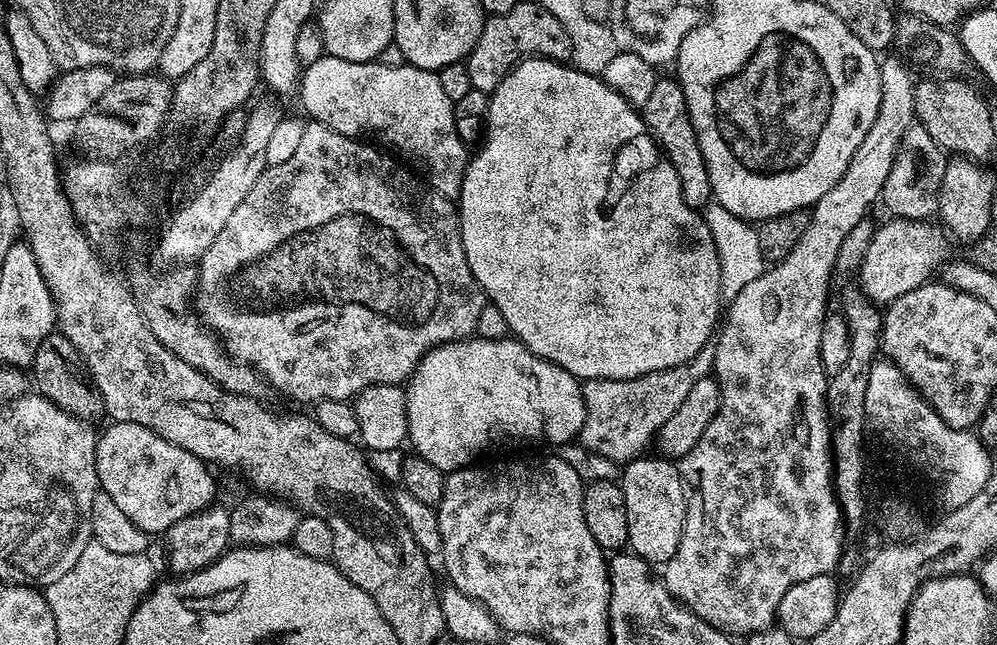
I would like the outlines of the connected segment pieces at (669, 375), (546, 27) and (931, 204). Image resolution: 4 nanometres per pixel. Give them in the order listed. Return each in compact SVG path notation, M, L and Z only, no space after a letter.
M711 347L704 348L695 356L694 359L688 361L686 364L679 364L673 368L667 368L666 370L658 370L657 372L651 372L645 376L635 376L633 380L586 380L582 384L582 395L584 397L584 425L580 431L578 440L579 443L584 443L586 447L592 452L597 452L600 456L609 456L612 460L620 460L619 462L627 462L634 457L637 457L641 452L640 448L644 448L648 443L654 440L657 432L660 431L660 427L667 422L668 419L674 414L676 410L682 405L682 402L686 402L687 395L689 394L691 387L694 386L699 379L707 377L709 373L713 371L712 363L716 357L715 351Z
M535 2L516 4L509 12L500 12L497 16L489 15L482 26L482 34L466 61L472 87L489 94L495 92L508 73L521 60L529 58L571 61L572 43L570 34L566 34L566 26L562 26L562 22L558 22L558 18L550 14L550 10Z
M913 122L904 132L896 163L884 183L882 204L884 200L885 206L892 211L891 215L902 220L927 221L932 218L928 216L935 217L940 202L942 178L949 166L950 160L944 149L938 146L938 142L934 142L923 124Z

